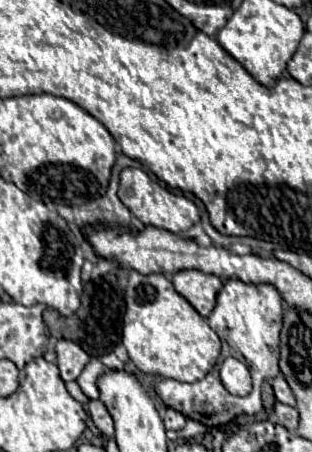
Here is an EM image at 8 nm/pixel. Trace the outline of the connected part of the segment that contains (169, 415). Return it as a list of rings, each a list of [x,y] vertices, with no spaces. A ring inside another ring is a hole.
[[[167,408],[165,416],[163,416],[163,422],[165,422],[165,428],[167,428],[167,430],[179,430],[179,428],[183,428],[183,426],[185,426],[187,418],[185,418],[183,414],[179,414],[177,410]]]

